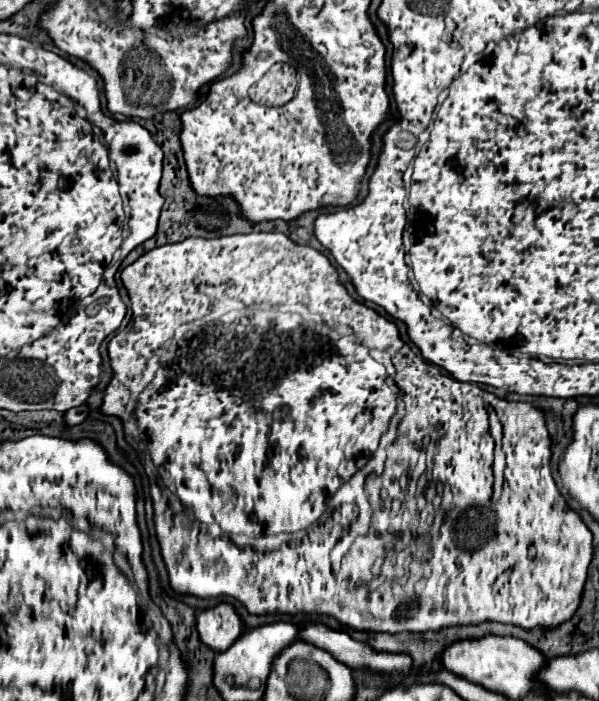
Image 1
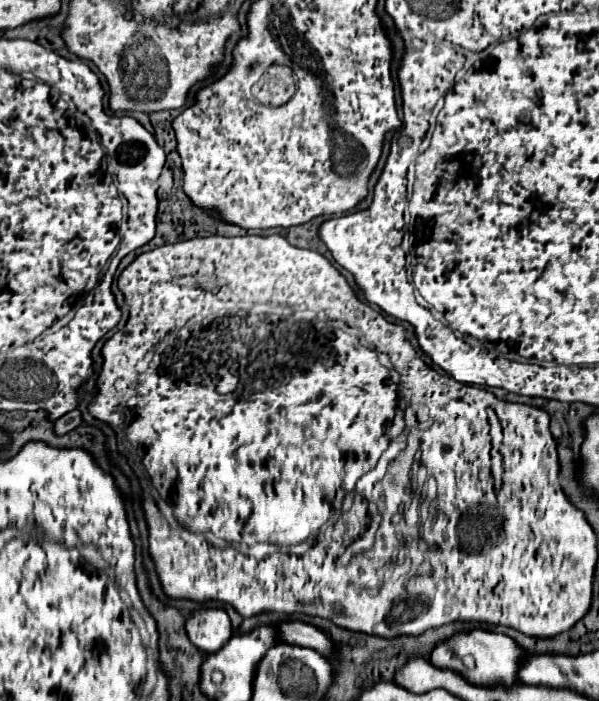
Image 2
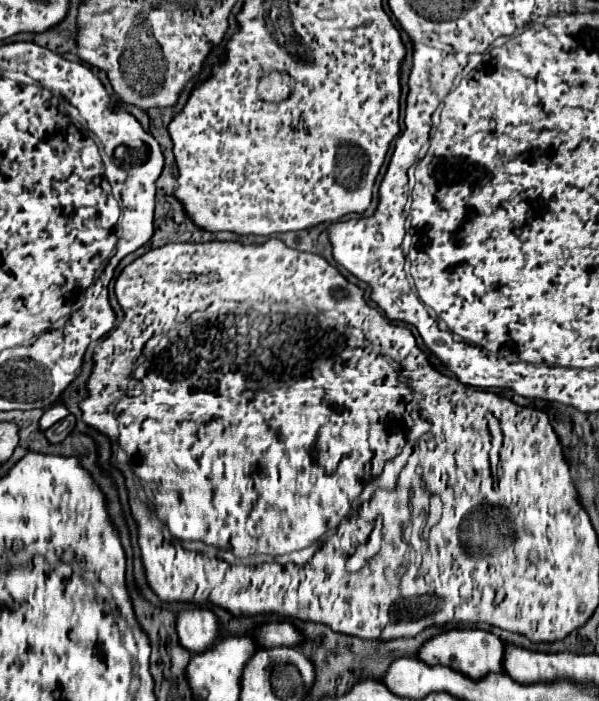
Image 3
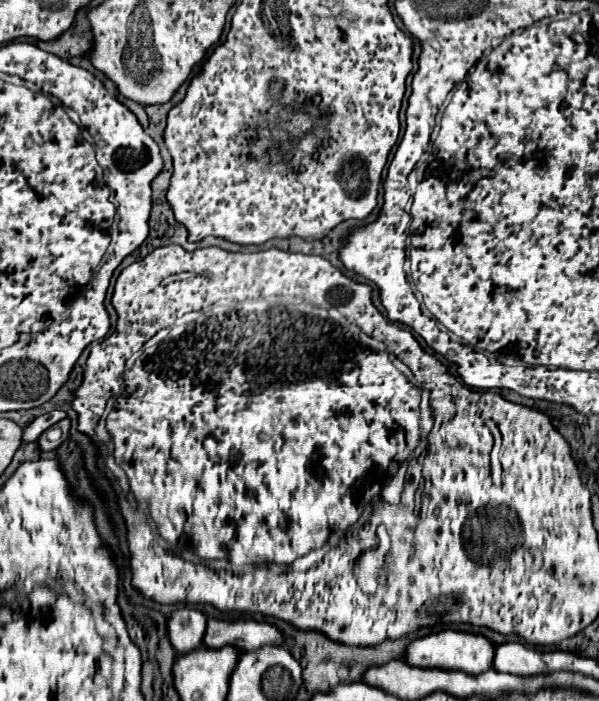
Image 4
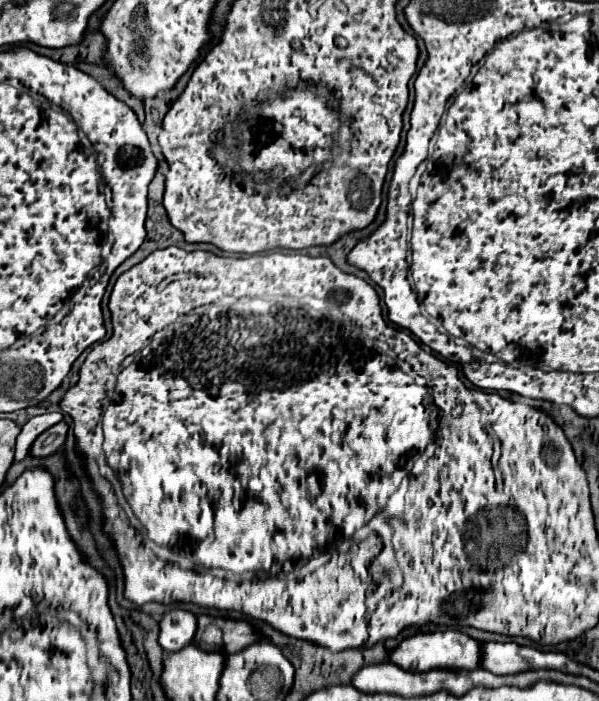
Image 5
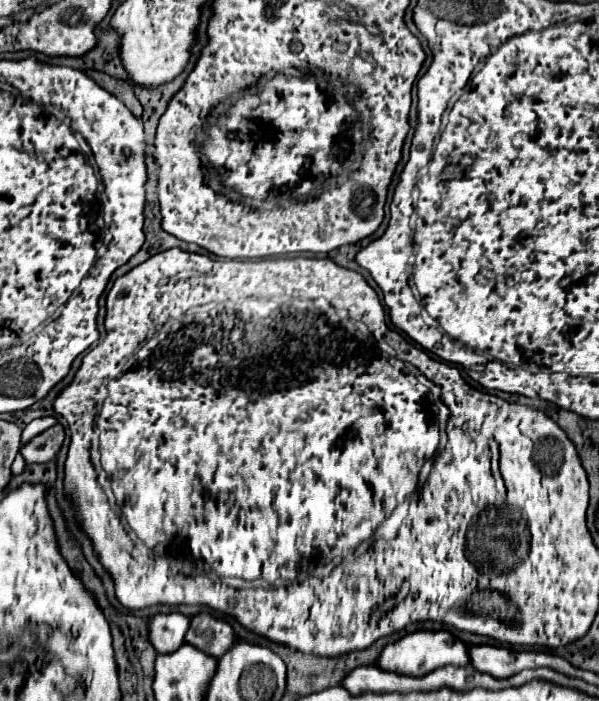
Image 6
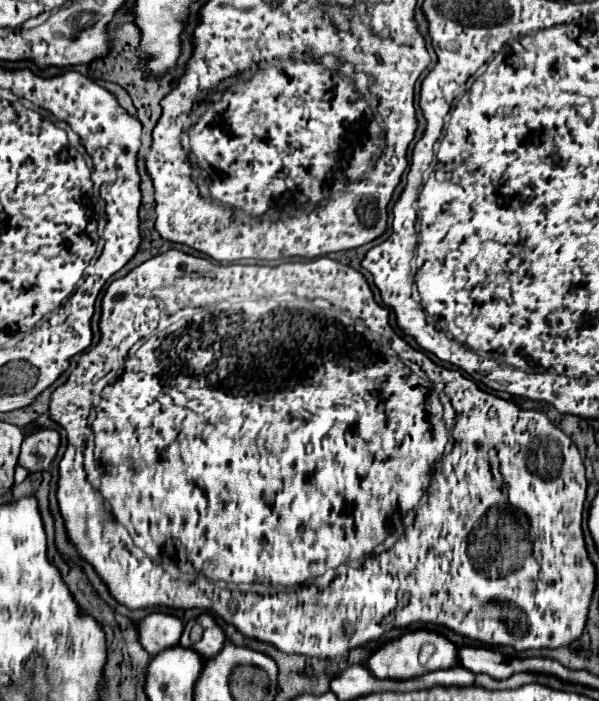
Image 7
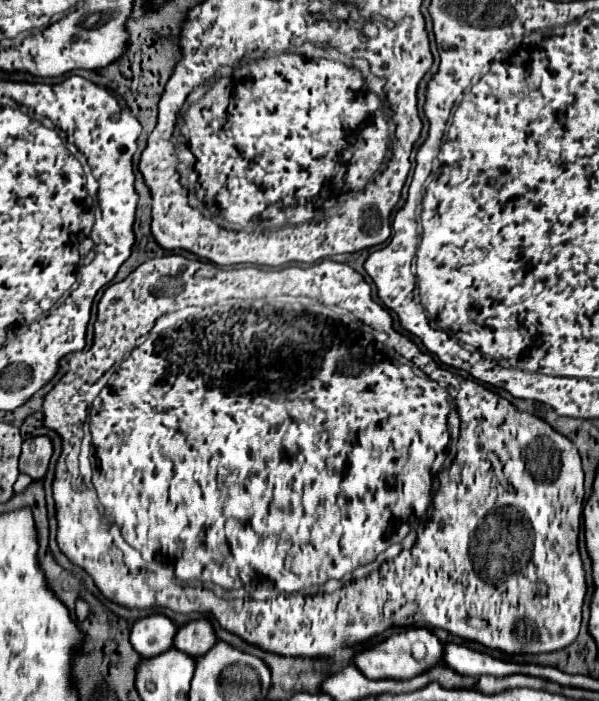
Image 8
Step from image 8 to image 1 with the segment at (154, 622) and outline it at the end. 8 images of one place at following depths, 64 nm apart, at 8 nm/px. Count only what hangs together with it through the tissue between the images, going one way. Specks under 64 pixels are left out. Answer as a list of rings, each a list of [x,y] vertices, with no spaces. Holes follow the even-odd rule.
[[[222,602],[198,614],[196,630],[202,644],[214,652],[222,652],[244,632],[244,626],[236,610],[230,604]]]

